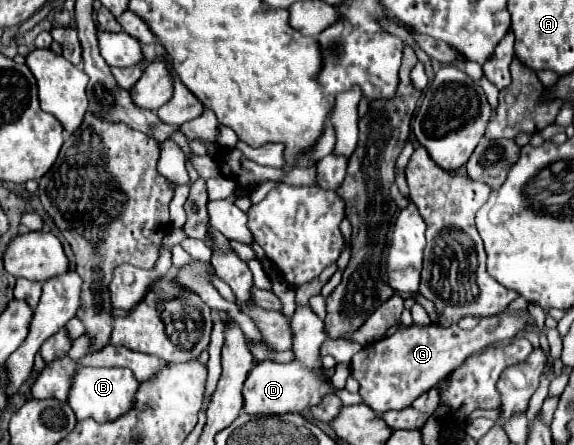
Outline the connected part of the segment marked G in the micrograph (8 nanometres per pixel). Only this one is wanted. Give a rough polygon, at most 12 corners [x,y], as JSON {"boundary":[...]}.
{"boundary":[[528,311],[470,331],[410,327],[358,351],[374,413],[402,411],[468,355],[520,335]]}

